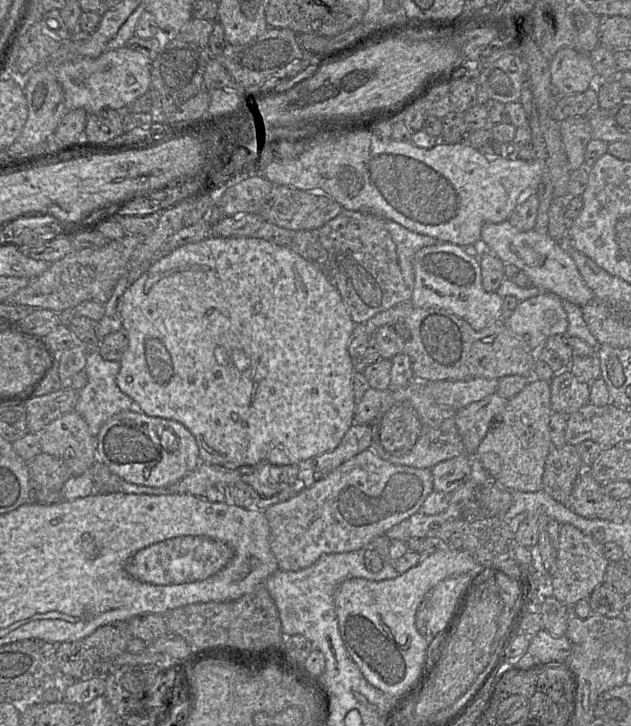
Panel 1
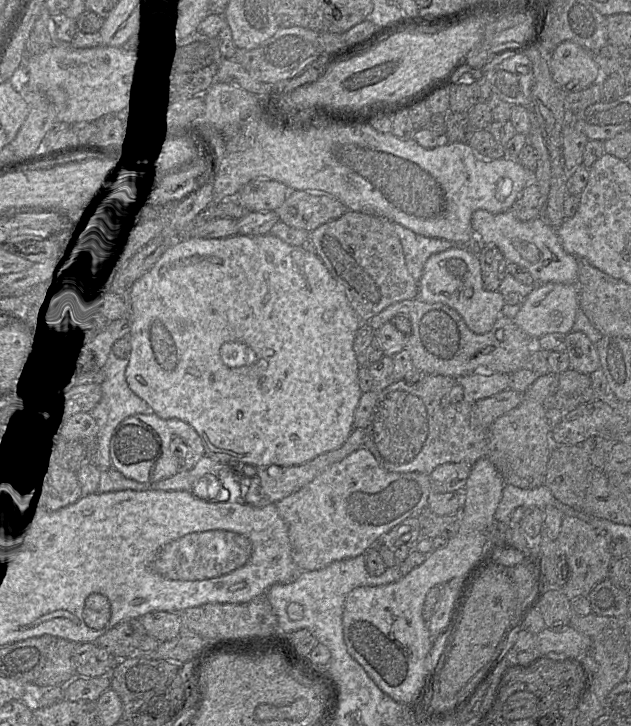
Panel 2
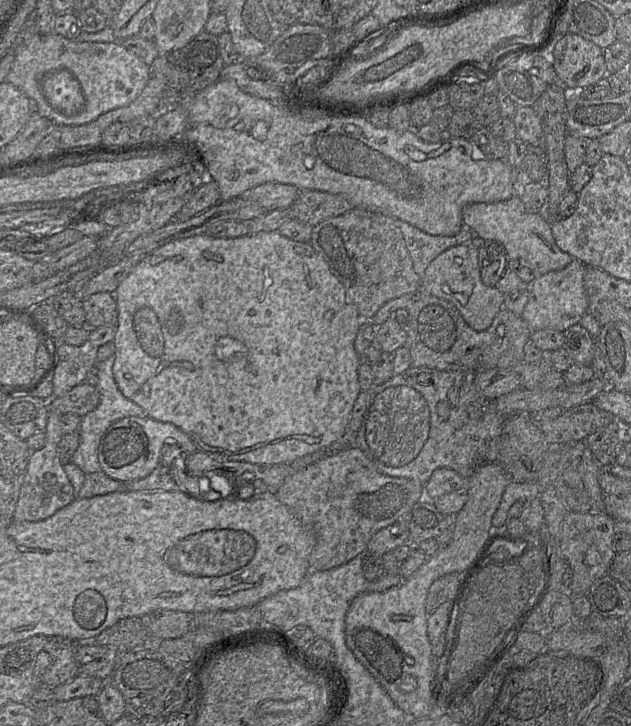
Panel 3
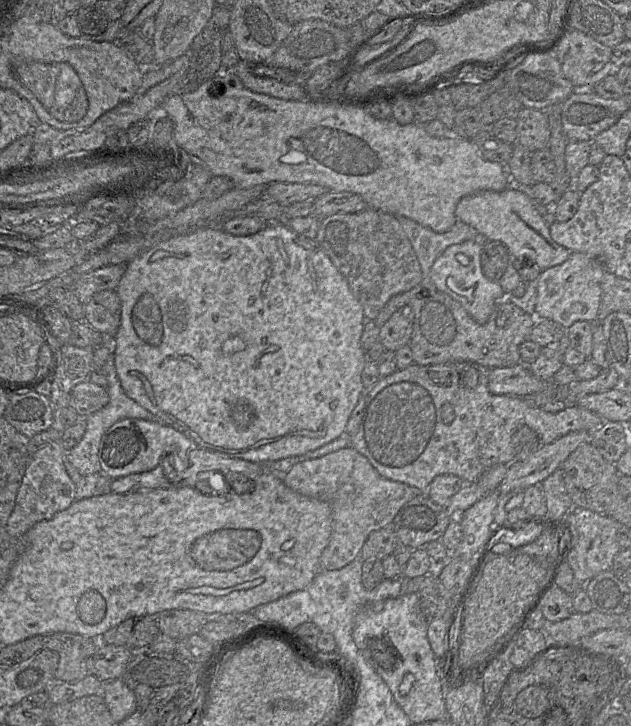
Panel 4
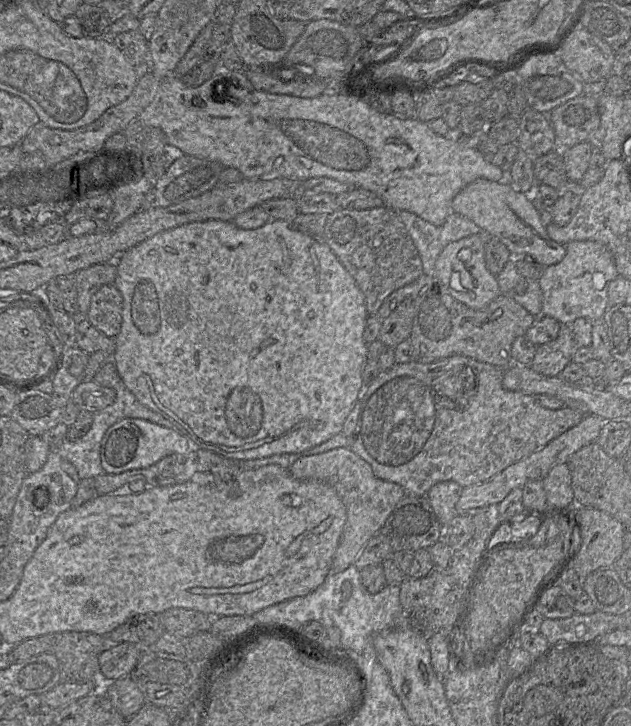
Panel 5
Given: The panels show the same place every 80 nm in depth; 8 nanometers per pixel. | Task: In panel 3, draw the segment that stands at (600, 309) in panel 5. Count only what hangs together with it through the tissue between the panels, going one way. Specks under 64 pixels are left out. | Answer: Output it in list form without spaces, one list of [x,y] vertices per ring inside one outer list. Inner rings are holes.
[[[574,259],[561,270],[536,276],[530,284],[528,302],[520,315],[532,331],[554,329],[564,332],[579,323],[588,313],[588,300],[584,287],[585,268],[586,265]]]

